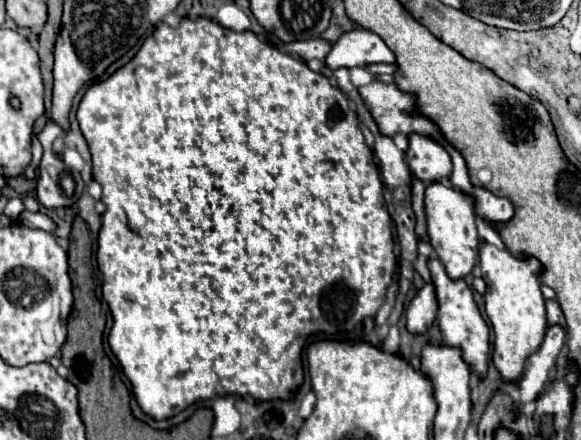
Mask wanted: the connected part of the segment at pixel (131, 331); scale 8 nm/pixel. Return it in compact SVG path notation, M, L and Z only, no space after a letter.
M183 17L179 27L171 27L167 23L161 23L155 33L151 37L145 39L145 43L141 45L141 49L137 51L137 55L121 69L117 69L107 81L95 83L91 85L77 109L77 121L81 127L83 137L87 139L87 145L91 149L91 157L93 157L93 179L103 187L103 197L101 201L105 203L105 213L103 213L103 223L101 223L101 231L99 231L99 249L97 249L97 265L99 271L103 273L103 299L107 301L111 315L113 315L113 327L109 333L109 345L113 349L113 353L117 355L125 375L129 377L131 385L133 385L133 393L135 399L139 401L141 409L151 415L153 419L167 419L177 415L179 411L183 411L187 405L199 401L199 399L211 399L217 395L253 395L259 401L267 401L269 397L293 397L293 391L303 383L303 361L301 361L301 351L307 343L307 339L313 333L321 333L327 337L337 337L341 333L349 333L353 331L365 317L373 317L377 313L377 309L381 307L383 299L385 299L385 289L393 279L395 273L395 255L393 255L393 223L385 205L385 197L383 197L383 181L379 177L377 165L373 161L373 153L371 149L365 145L365 137L361 133L361 129L357 127L357 119L355 113L351 109L349 99L345 97L345 93L341 93L341 89L331 87L329 79L321 73L311 71L301 59L295 59L287 53L281 53L279 49L271 47L269 43L261 41L253 31L229 31L223 25L219 25L215 19L209 17L197 17L197 19L189 19Z

